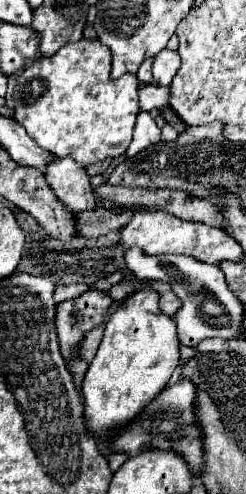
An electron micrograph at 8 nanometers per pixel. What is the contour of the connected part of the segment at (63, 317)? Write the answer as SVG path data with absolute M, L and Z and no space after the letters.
M89 291L77 299L57 305L57 333L65 359L69 359L83 337L99 323L105 321L111 297L103 291Z

